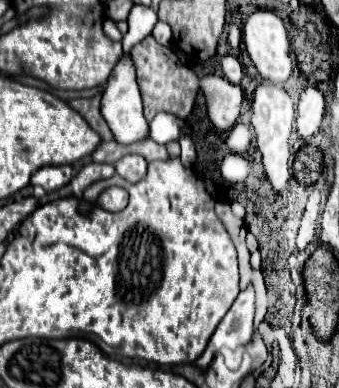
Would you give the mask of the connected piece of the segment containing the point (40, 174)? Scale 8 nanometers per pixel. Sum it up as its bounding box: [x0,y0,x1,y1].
[31,164,73,192]

